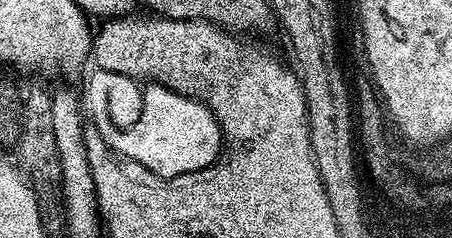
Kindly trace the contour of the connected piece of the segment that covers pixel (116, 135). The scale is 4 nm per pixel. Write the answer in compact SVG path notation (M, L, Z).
M93 70L83 89L83 112L104 140L129 160L139 162L164 180L198 172L217 161L223 151L221 123L208 103L192 100L176 87L160 82L140 92L132 75Z

